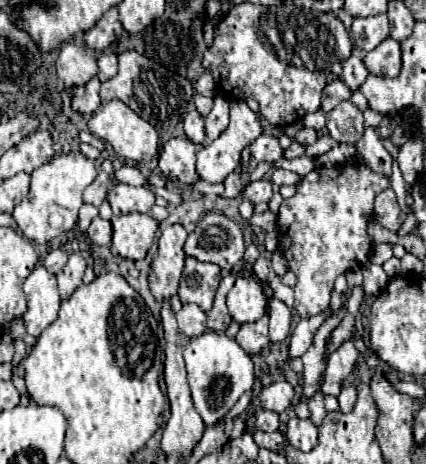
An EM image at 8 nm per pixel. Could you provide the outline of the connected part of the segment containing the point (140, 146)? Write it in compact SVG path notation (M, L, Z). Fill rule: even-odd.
M119 99L103 103L103 107L97 113L93 113L93 117L89 121L89 129L97 137L105 139L115 149L115 153L121 155L121 157L125 157L125 159L151 161L159 153L159 143L161 143L159 131L151 123L147 123L145 119L141 119L131 107L127 107Z

